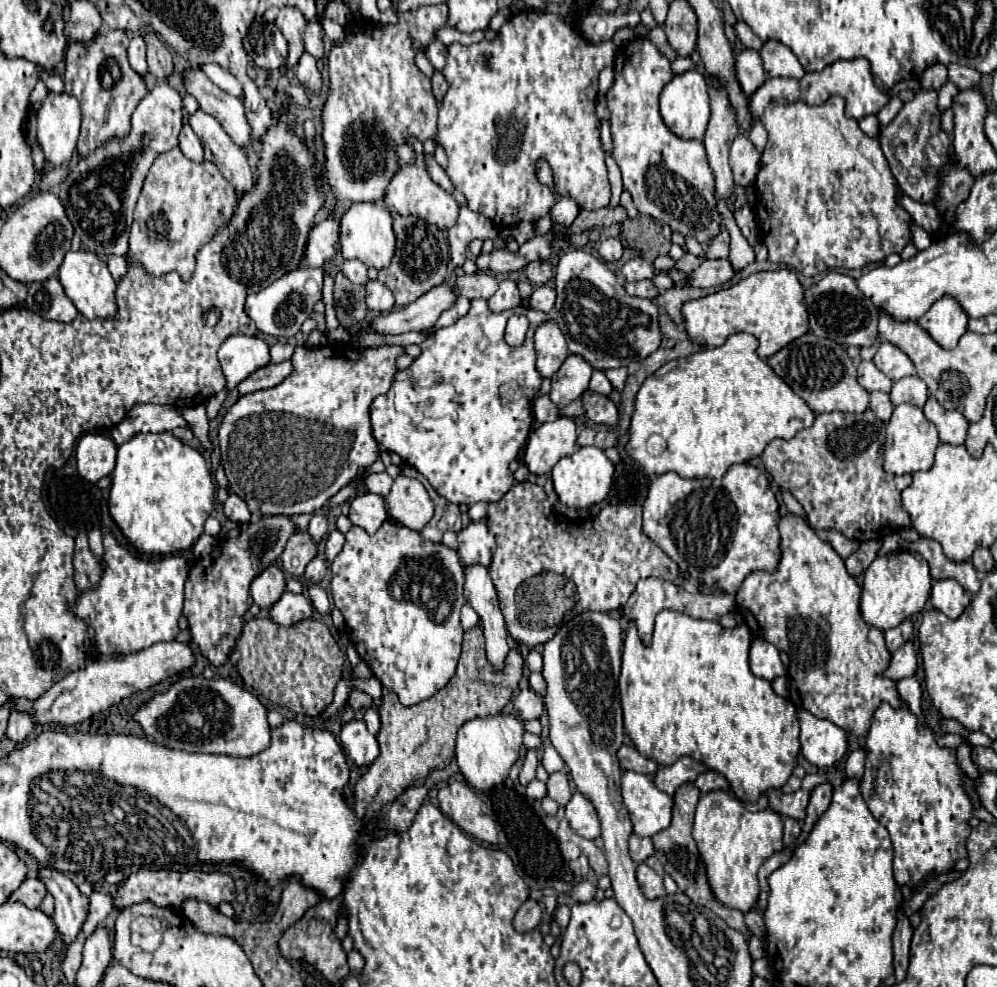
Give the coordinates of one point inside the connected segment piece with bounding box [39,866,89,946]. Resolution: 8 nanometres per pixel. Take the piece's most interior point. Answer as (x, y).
(70, 905)

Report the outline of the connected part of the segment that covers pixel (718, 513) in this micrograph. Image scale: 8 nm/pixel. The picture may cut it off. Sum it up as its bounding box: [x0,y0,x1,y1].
[643,462,781,594]

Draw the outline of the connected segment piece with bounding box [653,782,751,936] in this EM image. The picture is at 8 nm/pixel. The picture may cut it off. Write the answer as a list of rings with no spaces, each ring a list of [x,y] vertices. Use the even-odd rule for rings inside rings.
[[[687,782],[683,784],[681,788],[677,788],[675,796],[673,796],[673,820],[671,820],[671,826],[657,832],[653,836],[653,844],[655,844],[655,856],[661,860],[661,864],[665,866],[665,872],[677,882],[679,890],[683,894],[687,894],[695,904],[701,904],[709,910],[713,910],[719,918],[723,918],[731,928],[743,932],[745,936],[751,936],[749,928],[745,926],[743,922],[743,912],[739,910],[733,910],[733,908],[727,908],[723,904],[719,904],[709,888],[709,882],[707,882],[707,876],[705,876],[705,864],[703,860],[699,858],[699,852],[697,852],[697,846],[695,846],[695,840],[691,836],[691,830],[693,830],[693,814],[695,814],[695,806],[699,802],[699,790]]]

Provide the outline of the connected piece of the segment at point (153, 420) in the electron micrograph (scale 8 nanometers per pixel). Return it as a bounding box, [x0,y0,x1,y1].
[111,404,189,444]

